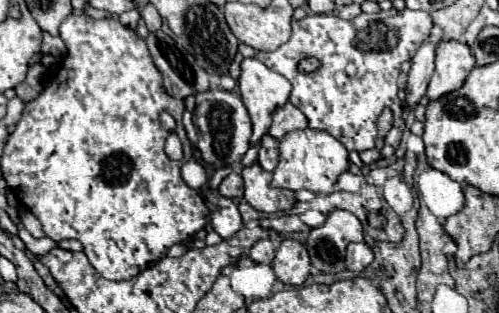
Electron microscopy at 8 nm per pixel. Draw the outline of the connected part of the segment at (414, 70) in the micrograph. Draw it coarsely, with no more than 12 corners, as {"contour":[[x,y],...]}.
{"contour":[[430,34],[412,58],[408,108],[426,94],[442,36]]}

